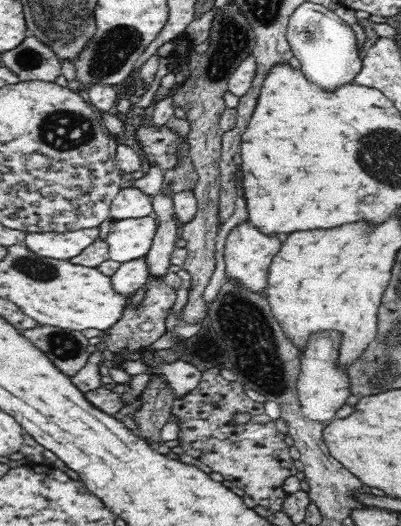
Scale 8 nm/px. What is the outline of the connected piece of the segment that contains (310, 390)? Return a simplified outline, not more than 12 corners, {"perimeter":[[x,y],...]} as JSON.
{"perimeter":[[339,332],[310,337],[300,359],[303,415],[327,425],[347,403]]}

